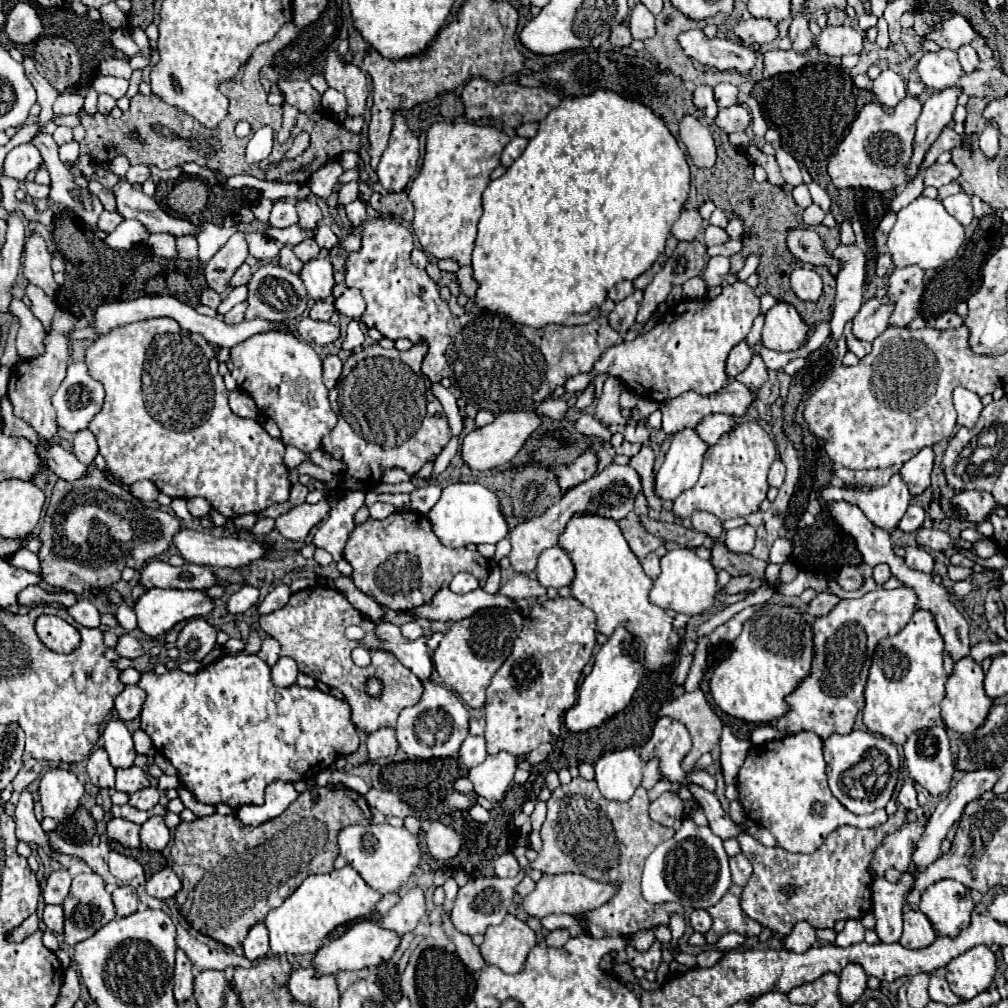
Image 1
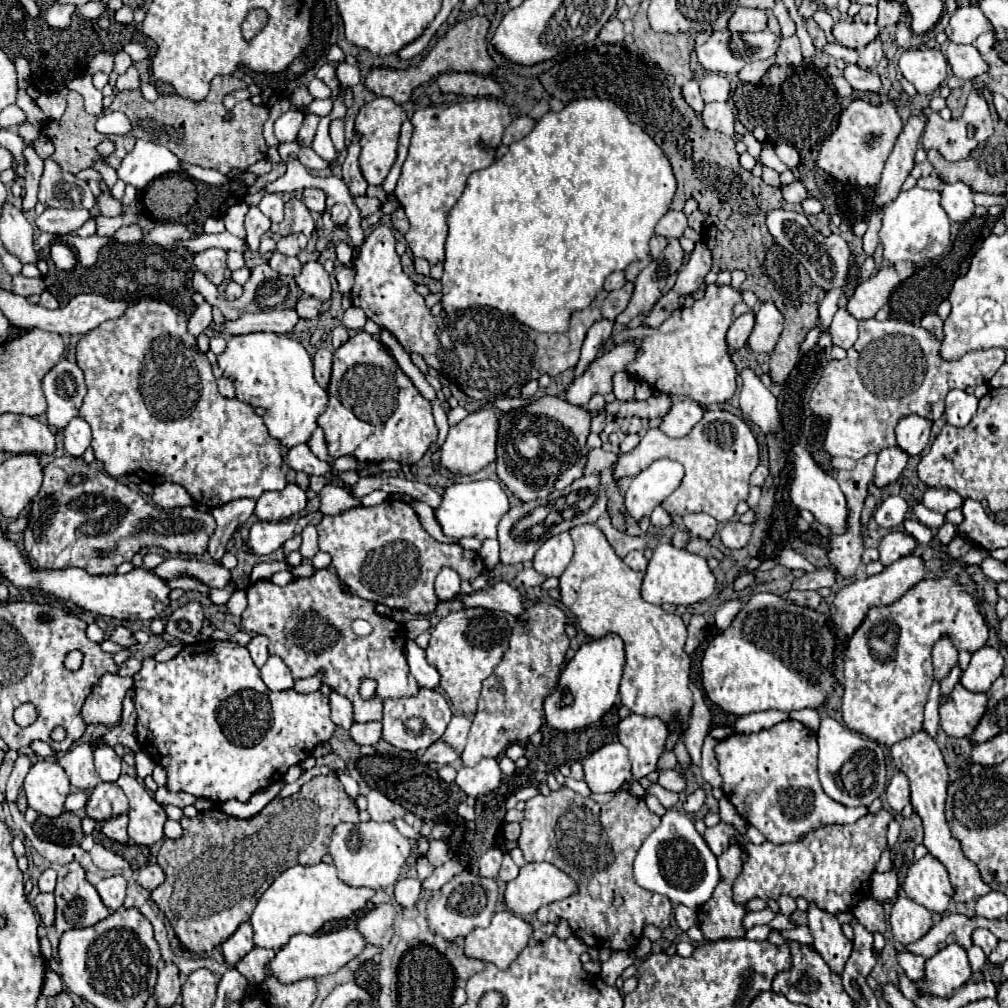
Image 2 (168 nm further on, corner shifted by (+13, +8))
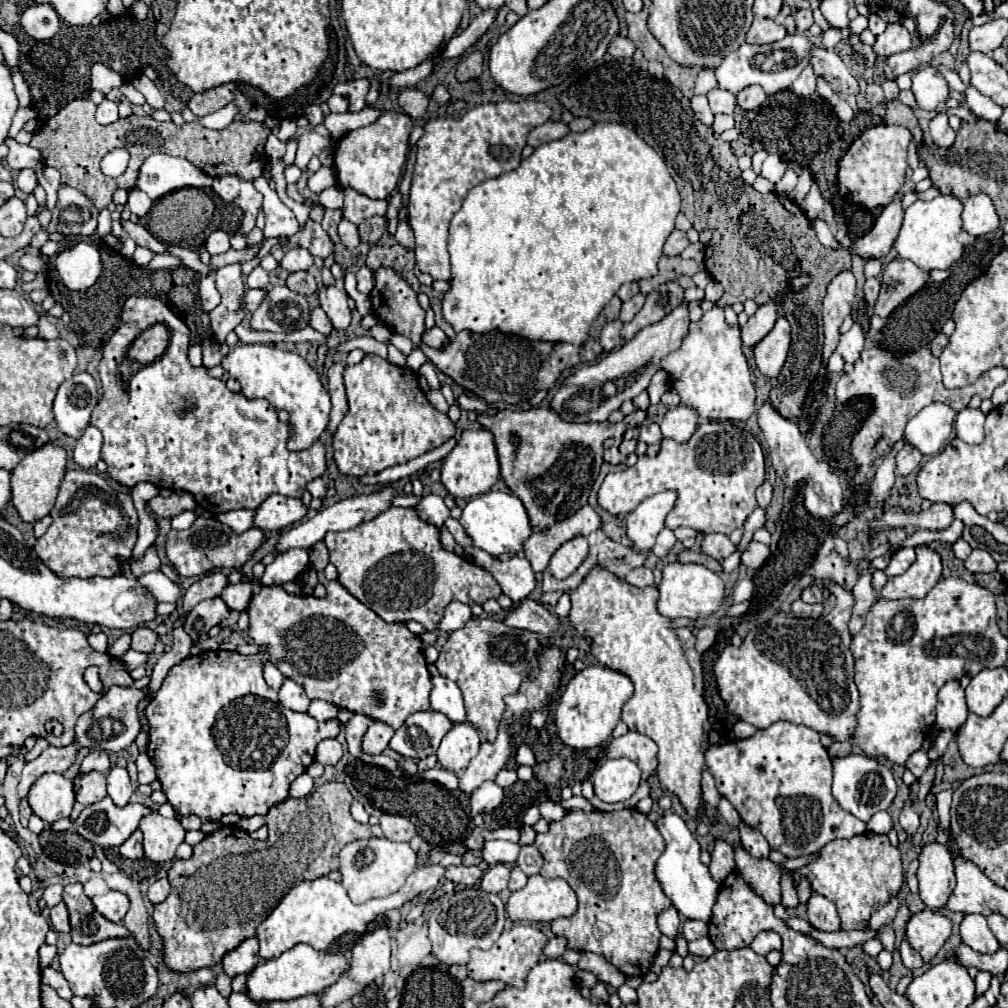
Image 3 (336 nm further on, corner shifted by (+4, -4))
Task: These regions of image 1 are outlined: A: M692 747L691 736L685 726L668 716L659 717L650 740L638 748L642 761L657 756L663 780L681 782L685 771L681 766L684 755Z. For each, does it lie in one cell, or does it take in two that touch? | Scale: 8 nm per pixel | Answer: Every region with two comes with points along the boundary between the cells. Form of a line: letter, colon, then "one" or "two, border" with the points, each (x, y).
A: one

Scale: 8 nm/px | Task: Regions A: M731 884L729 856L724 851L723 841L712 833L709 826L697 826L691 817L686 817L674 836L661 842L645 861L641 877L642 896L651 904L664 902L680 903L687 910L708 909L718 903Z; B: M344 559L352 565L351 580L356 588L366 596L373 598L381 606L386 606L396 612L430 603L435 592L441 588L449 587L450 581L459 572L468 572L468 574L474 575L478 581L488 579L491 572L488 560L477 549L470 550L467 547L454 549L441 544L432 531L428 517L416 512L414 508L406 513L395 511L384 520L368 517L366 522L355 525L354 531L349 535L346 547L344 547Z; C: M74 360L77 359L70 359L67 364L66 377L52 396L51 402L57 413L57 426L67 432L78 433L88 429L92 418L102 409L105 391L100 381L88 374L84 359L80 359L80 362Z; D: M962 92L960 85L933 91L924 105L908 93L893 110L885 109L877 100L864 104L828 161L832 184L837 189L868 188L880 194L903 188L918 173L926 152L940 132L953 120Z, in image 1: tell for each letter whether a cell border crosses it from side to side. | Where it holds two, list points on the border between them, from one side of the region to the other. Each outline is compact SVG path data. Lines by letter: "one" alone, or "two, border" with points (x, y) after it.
A: one
B: one
C: one
D: two, border (923, 105), (916, 120), (913, 150), (906, 169), (907, 180)

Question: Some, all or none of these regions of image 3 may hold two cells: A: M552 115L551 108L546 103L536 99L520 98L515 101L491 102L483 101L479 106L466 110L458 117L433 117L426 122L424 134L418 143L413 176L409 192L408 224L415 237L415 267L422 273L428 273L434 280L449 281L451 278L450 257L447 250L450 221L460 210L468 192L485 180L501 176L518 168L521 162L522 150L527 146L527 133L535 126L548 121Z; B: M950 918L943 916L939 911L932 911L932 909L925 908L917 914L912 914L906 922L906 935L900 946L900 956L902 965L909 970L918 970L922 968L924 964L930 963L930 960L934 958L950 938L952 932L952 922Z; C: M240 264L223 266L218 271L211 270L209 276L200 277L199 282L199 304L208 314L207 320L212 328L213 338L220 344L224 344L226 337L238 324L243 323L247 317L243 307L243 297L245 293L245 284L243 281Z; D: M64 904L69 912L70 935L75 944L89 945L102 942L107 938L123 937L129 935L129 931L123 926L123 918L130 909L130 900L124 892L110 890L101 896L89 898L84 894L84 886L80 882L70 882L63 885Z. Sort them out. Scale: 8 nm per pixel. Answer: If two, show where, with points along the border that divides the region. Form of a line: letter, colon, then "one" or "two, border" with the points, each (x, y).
A: one
B: two, border (905, 936), (906, 941), (923, 959), (924, 963)
C: two, border (215, 271), (214, 284), (220, 295), (220, 301), (216, 307), (207, 313)
D: two, border (91, 898), (93, 905), (106, 918), (111, 921), (121, 922)

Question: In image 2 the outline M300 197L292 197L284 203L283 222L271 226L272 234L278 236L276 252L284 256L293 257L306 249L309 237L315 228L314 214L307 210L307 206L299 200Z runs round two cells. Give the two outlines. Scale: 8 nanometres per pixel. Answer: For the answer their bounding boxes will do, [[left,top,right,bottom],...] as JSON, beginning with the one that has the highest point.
[[271,196,318,238],[276,234,308,257]]

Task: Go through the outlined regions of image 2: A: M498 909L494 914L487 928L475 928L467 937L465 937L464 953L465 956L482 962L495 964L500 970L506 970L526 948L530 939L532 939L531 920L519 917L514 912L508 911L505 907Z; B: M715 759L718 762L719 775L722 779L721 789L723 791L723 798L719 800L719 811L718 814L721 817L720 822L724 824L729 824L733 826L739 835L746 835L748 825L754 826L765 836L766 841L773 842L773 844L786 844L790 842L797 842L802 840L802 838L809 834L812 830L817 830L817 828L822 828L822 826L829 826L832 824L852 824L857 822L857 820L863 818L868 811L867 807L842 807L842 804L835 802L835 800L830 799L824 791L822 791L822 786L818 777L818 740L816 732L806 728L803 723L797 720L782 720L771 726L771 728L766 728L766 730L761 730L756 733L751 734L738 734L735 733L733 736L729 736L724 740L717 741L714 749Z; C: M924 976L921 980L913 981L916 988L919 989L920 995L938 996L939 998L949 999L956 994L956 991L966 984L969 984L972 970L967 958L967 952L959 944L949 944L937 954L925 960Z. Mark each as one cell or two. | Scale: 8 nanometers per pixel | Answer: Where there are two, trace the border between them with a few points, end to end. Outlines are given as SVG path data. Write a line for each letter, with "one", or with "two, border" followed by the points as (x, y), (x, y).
A: one
B: two, border (724, 796), (736, 810), (748, 824)
C: one

